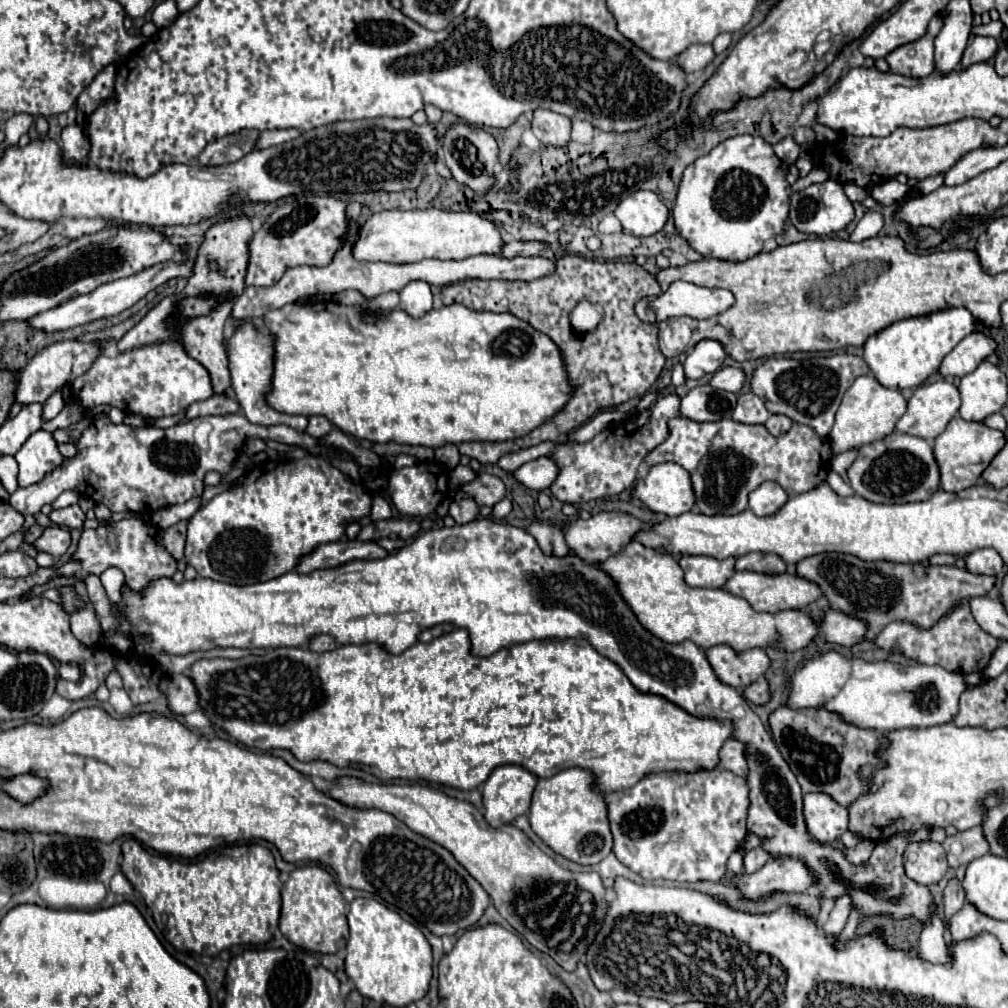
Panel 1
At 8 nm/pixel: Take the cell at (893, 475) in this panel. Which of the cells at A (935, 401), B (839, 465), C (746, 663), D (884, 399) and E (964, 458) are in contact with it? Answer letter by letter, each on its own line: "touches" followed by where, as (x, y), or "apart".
A: touches (913, 435)
B: touches (852, 463)
C: apart
D: touches (878, 439)
E: touches (937, 465)

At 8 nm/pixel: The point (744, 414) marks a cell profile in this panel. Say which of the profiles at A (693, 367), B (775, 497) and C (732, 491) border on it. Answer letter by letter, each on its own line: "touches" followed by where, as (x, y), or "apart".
A: apart
B: apart
C: touches (746, 423)

